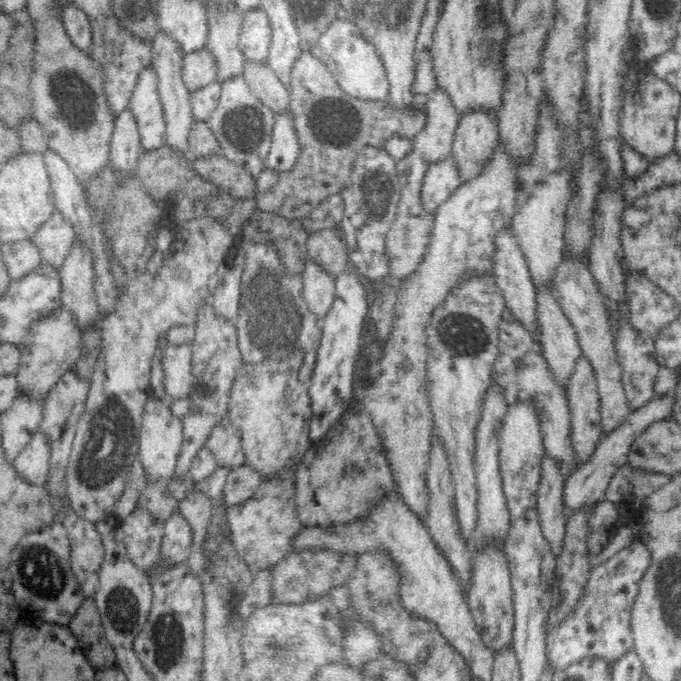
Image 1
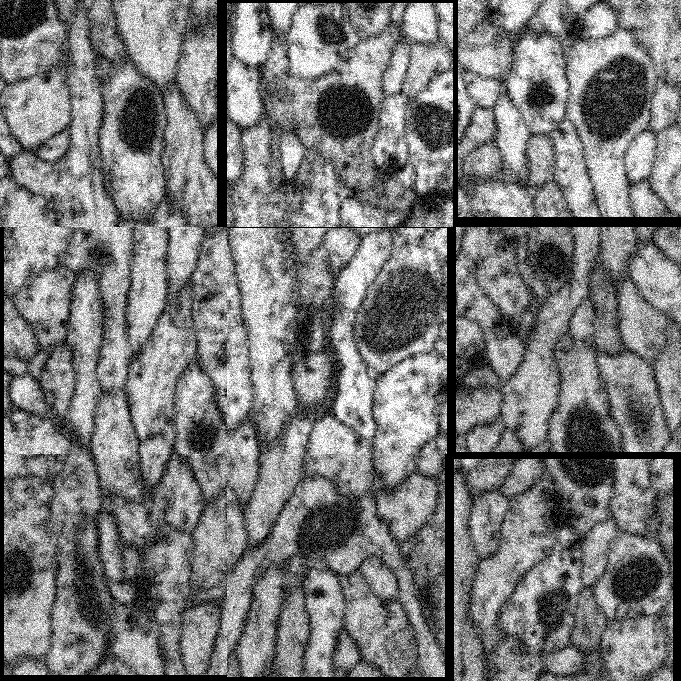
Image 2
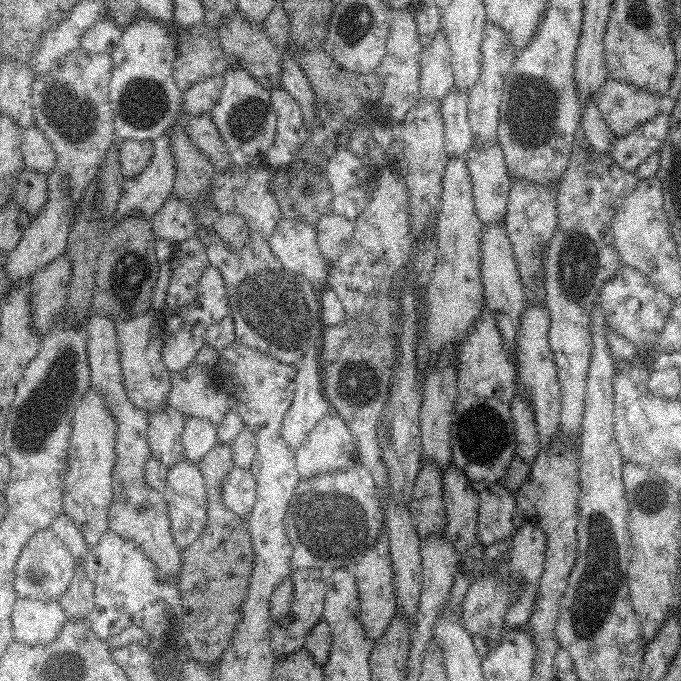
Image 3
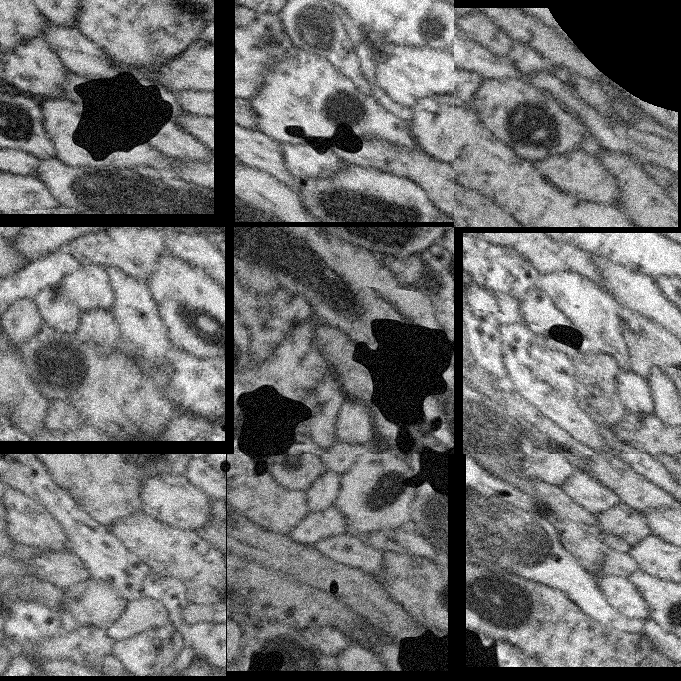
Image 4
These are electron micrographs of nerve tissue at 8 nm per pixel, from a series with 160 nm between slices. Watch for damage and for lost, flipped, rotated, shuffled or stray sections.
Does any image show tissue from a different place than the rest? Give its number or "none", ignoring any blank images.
none

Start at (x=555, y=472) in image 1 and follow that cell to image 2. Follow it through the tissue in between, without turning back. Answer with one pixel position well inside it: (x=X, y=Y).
(x=155, y=453)

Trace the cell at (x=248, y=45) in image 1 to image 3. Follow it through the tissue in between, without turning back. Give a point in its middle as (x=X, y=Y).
(x=255, y=0)

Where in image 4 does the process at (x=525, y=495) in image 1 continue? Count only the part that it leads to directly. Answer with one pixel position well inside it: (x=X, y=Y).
(x=634, y=391)

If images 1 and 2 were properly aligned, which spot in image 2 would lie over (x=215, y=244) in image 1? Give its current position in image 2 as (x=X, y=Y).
(x=471, y=245)

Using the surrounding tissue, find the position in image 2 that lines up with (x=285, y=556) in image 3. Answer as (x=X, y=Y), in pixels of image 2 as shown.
(x=385, y=552)

